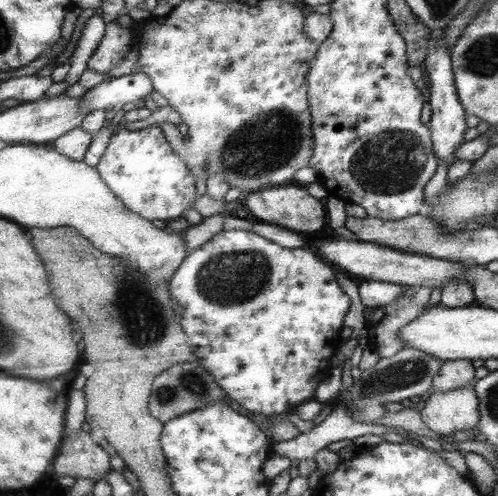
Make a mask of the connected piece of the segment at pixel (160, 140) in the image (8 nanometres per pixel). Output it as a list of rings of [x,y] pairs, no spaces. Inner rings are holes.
[[[157,124],[135,131],[122,128],[112,136],[98,168],[108,186],[125,204],[126,210],[150,221],[177,221],[196,200],[196,178],[187,164],[172,152]]]

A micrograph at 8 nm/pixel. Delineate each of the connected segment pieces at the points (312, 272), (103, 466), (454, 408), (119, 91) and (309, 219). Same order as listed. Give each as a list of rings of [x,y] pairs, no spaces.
[[[248,227],[242,230],[222,229],[212,240],[189,253],[185,261],[178,267],[177,273],[174,274],[173,281],[169,284],[169,291],[176,307],[178,320],[185,332],[190,335],[190,346],[197,358],[197,363],[213,375],[218,386],[225,390],[227,396],[238,409],[244,408],[250,412],[259,412],[259,414],[293,412],[298,405],[314,399],[316,388],[324,380],[328,380],[328,374],[332,372],[333,366],[330,358],[337,354],[339,346],[342,344],[338,342],[340,340],[338,332],[344,326],[344,316],[350,312],[348,304],[352,306],[352,302],[348,302],[348,296],[336,284],[332,268],[324,266],[324,262],[316,256],[316,252],[308,252],[308,247],[296,249],[283,247],[279,243],[256,234]]]
[[[78,431],[67,436],[57,459],[53,463],[56,477],[102,480],[112,470],[112,456],[92,440],[90,433]]]
[[[474,384],[448,392],[430,391],[421,415],[422,422],[443,439],[452,432],[478,427],[481,421],[480,399]]]
[[[139,70],[136,73],[112,78],[88,90],[83,97],[81,106],[87,112],[107,110],[110,106],[120,108],[128,102],[143,100],[153,91],[153,82]]]
[[[296,184],[291,186],[272,187],[270,189],[260,190],[250,193],[246,198],[246,206],[250,213],[254,214],[258,220],[270,222],[295,233],[304,234],[305,232],[320,231],[326,222],[326,212],[324,206],[312,198],[306,190],[296,188]]]

